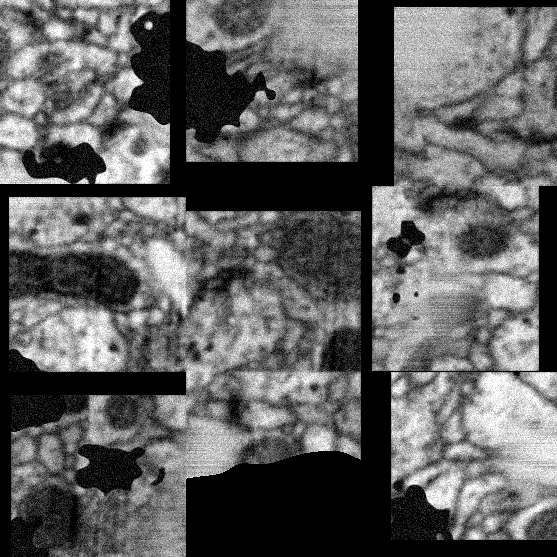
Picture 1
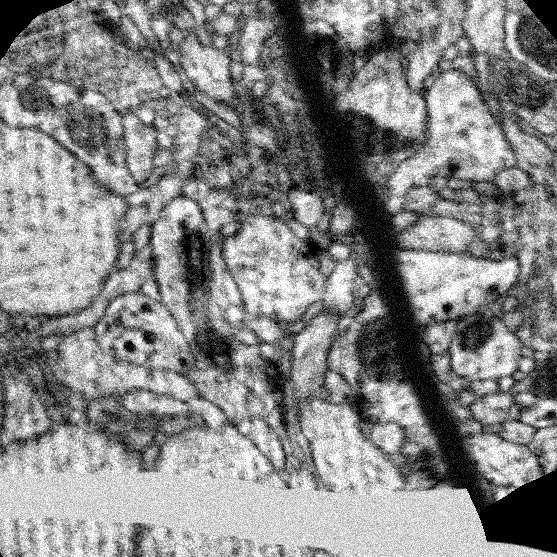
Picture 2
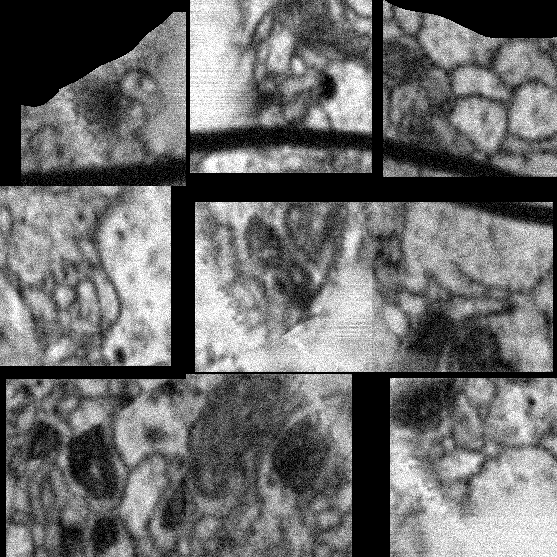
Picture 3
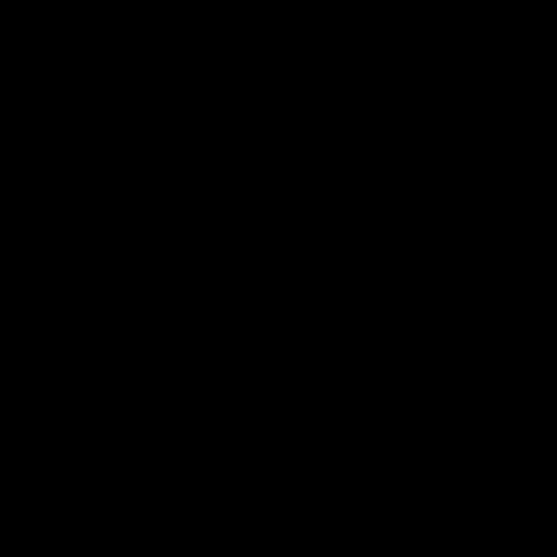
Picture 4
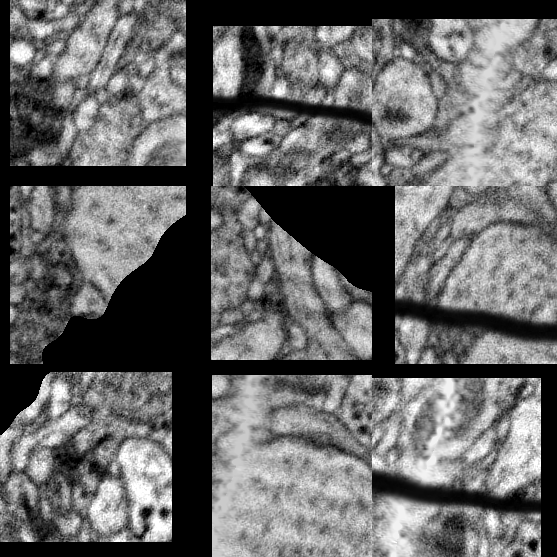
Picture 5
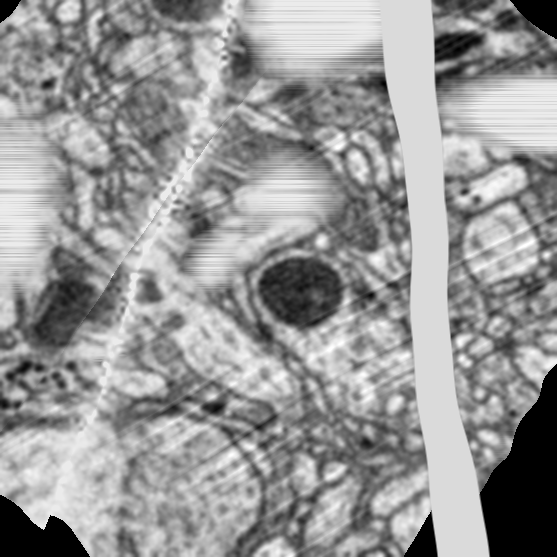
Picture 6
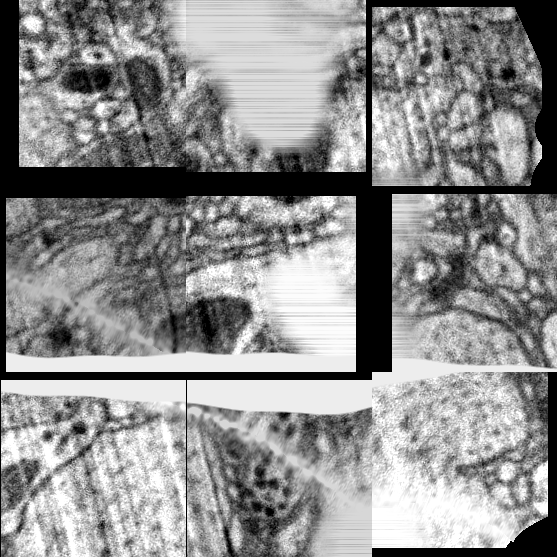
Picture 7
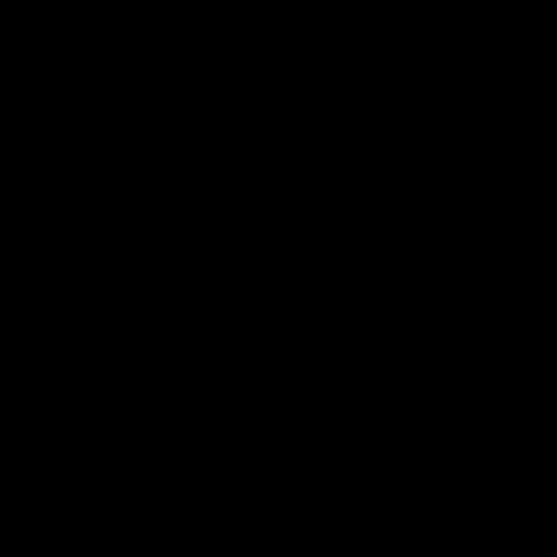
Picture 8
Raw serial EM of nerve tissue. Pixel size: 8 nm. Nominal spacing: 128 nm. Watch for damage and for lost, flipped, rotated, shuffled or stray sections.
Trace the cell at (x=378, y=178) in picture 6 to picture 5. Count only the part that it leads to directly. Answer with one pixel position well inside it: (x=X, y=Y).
(x=331, y=30)

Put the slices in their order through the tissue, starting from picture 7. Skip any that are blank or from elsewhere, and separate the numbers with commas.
7, 6, 5, 2, 1, 3

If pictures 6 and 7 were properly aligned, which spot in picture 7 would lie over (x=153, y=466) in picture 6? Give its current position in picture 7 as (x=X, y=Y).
(x=397, y=424)

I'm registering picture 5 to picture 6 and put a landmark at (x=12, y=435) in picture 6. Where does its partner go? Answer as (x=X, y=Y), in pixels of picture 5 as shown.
(x=67, y=252)

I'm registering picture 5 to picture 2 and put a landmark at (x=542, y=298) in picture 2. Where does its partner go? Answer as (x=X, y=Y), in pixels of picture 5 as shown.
(x=146, y=410)

